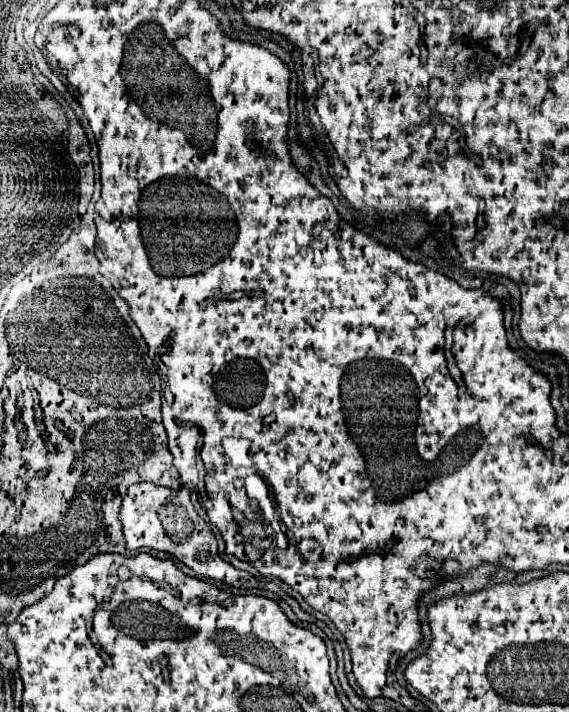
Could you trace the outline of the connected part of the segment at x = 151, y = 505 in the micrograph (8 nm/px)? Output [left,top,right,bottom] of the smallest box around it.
[120,482,250,588]

